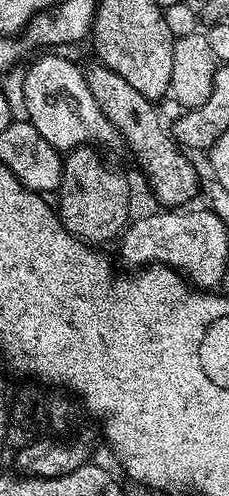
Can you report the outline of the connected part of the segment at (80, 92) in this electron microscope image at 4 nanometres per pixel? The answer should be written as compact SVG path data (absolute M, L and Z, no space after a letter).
M41 57L30 67L29 74L23 79L23 86L28 121L35 125L51 147L72 151L89 144L109 145L118 140L113 124L95 103L95 95L91 95L91 87L87 87L80 64L77 66L65 57Z

